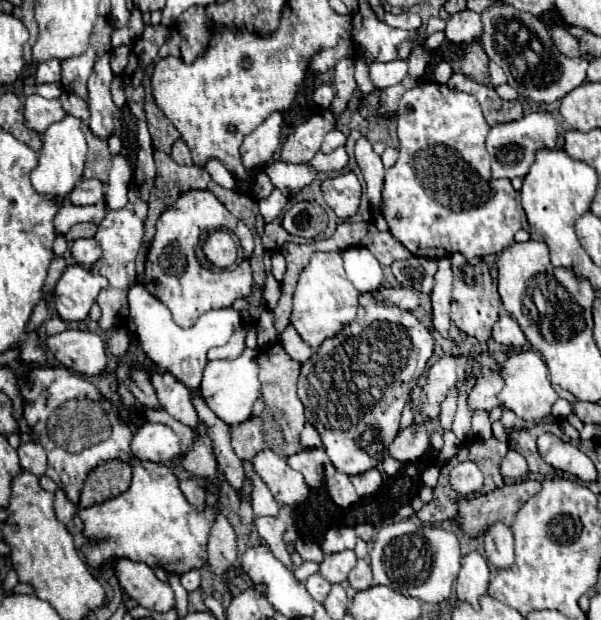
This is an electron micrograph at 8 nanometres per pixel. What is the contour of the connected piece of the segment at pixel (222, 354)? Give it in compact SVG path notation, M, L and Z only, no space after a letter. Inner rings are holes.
M242 325L234 331L234 335L230 337L230 341L222 347L214 347L208 351L208 359L236 359L244 349L246 349L246 335L250 331L252 325Z

